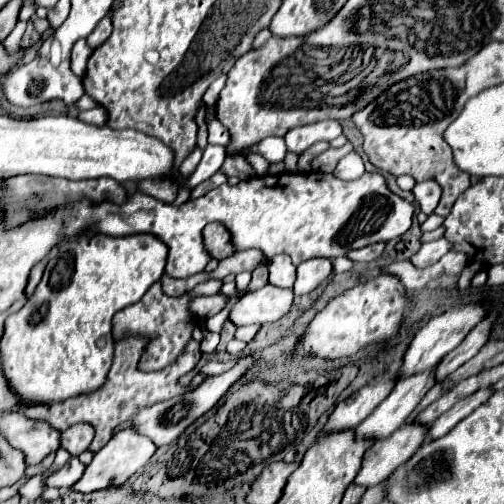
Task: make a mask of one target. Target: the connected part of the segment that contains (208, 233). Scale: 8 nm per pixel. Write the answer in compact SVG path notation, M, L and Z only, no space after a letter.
M209 223L203 231L203 238L205 248L213 259L221 261L235 253L235 248L229 241L229 233L221 223Z

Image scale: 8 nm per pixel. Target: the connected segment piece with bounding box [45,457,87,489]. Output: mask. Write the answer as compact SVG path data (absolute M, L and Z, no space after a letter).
M73 457L73 459L69 459L69 463L67 463L61 471L57 471L57 473L51 475L51 477L47 477L45 483L47 483L47 487L69 489L69 487L73 487L73 485L83 477L85 467L87 467L87 465L83 465L77 457Z

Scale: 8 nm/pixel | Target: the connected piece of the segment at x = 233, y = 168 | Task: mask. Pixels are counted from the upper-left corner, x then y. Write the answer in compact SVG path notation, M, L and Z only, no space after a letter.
M235 155L235 157L227 157L221 171L227 175L227 177L239 177L239 179L249 179L255 175L253 167L247 163L245 157L241 155Z

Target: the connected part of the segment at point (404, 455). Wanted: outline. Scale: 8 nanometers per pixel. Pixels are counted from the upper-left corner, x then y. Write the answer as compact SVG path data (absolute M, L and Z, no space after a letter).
M403 425L391 437L375 441L363 455L363 465L355 477L355 483L361 487L373 487L391 477L391 473L409 461L421 445L421 433L425 425Z

